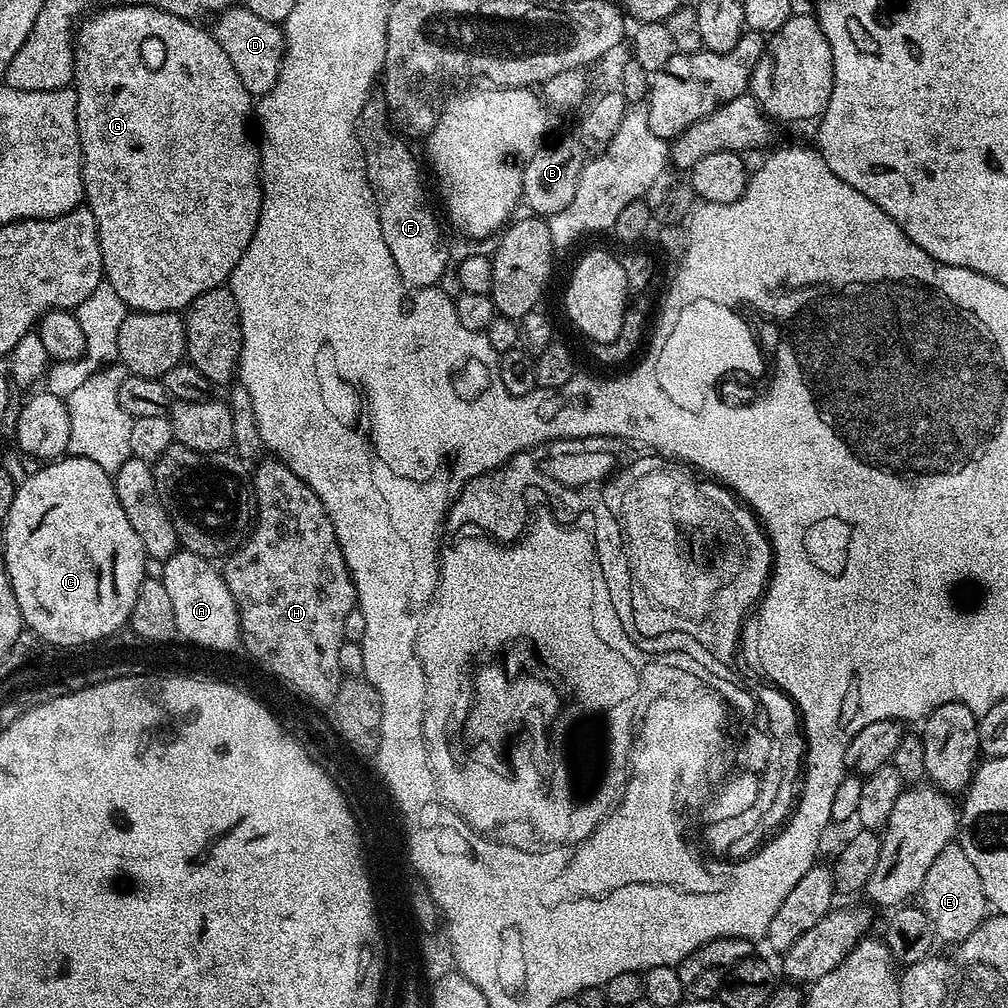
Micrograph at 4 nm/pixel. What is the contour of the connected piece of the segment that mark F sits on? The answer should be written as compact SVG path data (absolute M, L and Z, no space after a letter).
M373 91L360 115L360 137L366 162L367 180L371 184L378 210L379 226L399 276L409 287L435 287L450 259L442 242L440 226L424 194L418 164L391 126L391 114L383 91Z

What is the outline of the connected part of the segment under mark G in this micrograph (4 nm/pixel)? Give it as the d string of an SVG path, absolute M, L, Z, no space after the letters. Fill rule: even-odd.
M147 2L140 4L124 4L121 8L104 8L93 11L91 14L85 15L79 21L78 27L74 32L74 47L72 49L72 57L74 58L74 66L72 67L72 79L76 89L76 97L78 98L78 134L80 135L80 149L82 150L82 166L84 167L84 200L86 206L94 214L94 222L98 230L98 238L100 239L100 249L102 250L102 266L104 267L104 280L118 294L122 302L128 310L133 312L180 312L194 302L194 298L198 298L198 294L202 294L211 288L221 287L231 277L234 266L238 266L238 258L242 258L242 254L246 250L246 246L250 246L250 238L254 234L254 230L258 226L258 214L260 213L260 154L257 145L248 137L248 119L254 116L254 98L246 90L246 86L242 86L242 78L238 78L238 70L234 70L234 62L230 62L230 58L226 58L226 50L222 50L222 46L218 46L215 36L207 27L199 28L199 23L189 22L183 16L175 16L161 8L151 8ZM143 48L148 52L156 52L156 56L160 59L160 65L157 68L151 68L148 60L144 57Z

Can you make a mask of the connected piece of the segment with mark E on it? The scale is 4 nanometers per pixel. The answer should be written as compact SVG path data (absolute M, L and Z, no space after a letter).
M959 843L947 844L942 850L942 854L938 854L938 858L934 858L934 863L930 866L930 870L926 870L926 878L920 887L918 904L923 908L926 918L930 918L930 926L937 941L961 942L968 935L973 934L974 930L978 929L985 917L989 915L990 905L982 890L982 878L978 878L978 870L974 870L974 862L970 862L970 858L966 858L966 850L962 850Z

